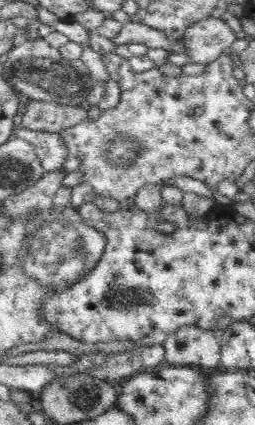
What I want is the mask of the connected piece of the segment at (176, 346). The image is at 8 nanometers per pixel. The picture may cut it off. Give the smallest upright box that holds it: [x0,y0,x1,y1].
[163,325,220,367]

